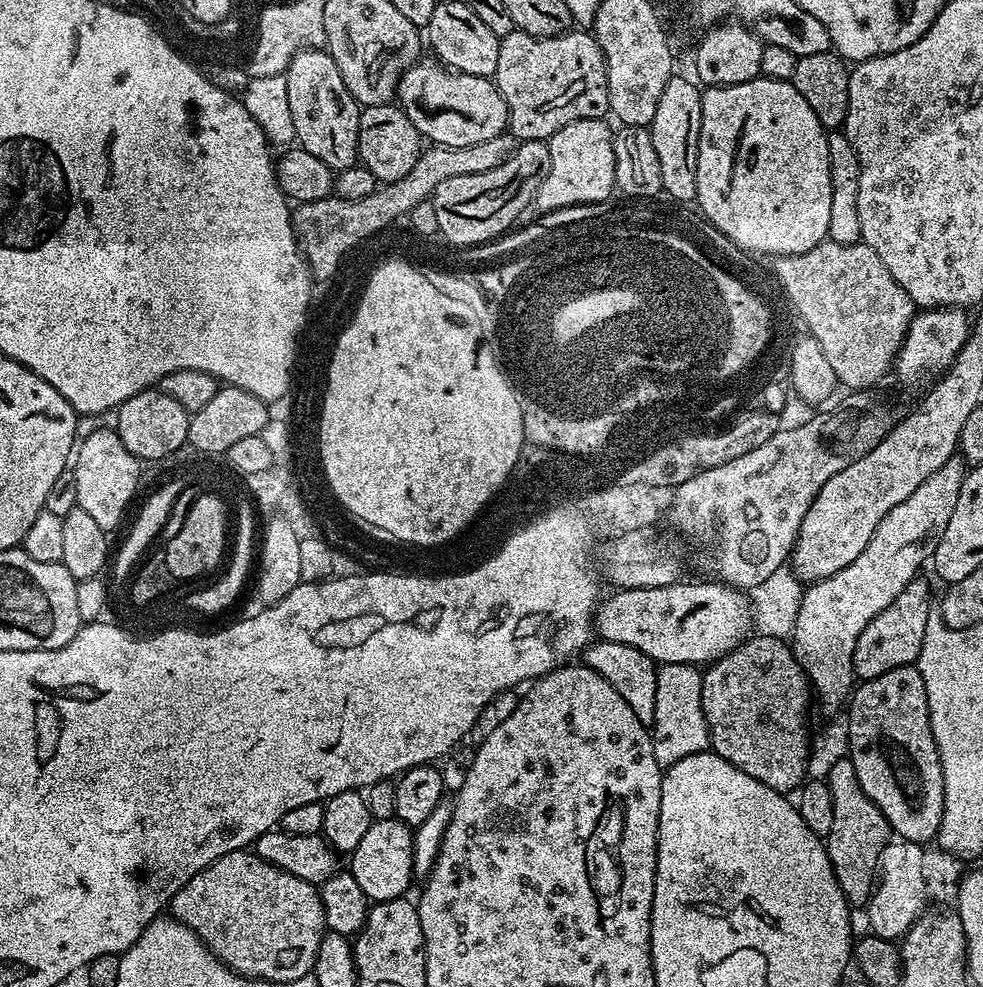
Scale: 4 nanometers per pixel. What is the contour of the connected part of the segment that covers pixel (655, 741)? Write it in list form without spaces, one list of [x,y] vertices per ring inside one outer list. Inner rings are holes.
[[[662,664],[656,669],[657,694],[650,731],[654,758],[661,770],[710,748],[708,723],[702,714],[702,672],[691,664]]]

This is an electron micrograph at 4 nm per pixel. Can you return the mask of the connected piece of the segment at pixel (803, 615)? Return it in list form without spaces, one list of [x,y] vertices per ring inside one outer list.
[[[959,455],[951,456],[906,502],[898,502],[878,522],[866,550],[850,562],[838,574],[830,578],[809,583],[800,596],[800,609],[797,610],[796,623],[790,629],[790,647],[796,661],[808,675],[811,691],[820,695],[820,704],[828,712],[836,712],[845,707],[854,688],[852,659],[854,646],[858,646],[858,634],[906,590],[911,580],[921,575],[920,567],[932,559],[932,551],[942,538],[942,530],[950,523],[958,494],[962,494],[962,482],[966,475],[966,464]]]

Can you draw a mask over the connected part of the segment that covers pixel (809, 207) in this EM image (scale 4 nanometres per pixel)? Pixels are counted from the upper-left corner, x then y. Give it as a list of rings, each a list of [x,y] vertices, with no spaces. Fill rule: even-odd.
[[[759,75],[750,82],[738,82],[738,86],[726,86],[725,88],[705,87],[700,93],[700,105],[702,106],[702,126],[698,138],[698,190],[695,203],[704,219],[708,220],[720,232],[724,232],[726,238],[730,238],[738,247],[749,254],[761,252],[764,256],[775,258],[778,256],[793,256],[802,254],[814,246],[824,243],[828,239],[828,227],[830,226],[830,150],[828,149],[828,132],[818,122],[818,114],[810,110],[806,98],[798,94],[791,80],[775,80],[769,76]]]

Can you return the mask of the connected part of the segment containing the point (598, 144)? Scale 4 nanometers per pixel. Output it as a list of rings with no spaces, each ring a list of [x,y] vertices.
[[[603,119],[570,122],[570,126],[562,126],[558,134],[546,141],[550,150],[550,174],[546,174],[534,197],[534,208],[542,212],[540,214],[576,205],[600,204],[613,195],[616,188],[614,132],[604,123]]]

